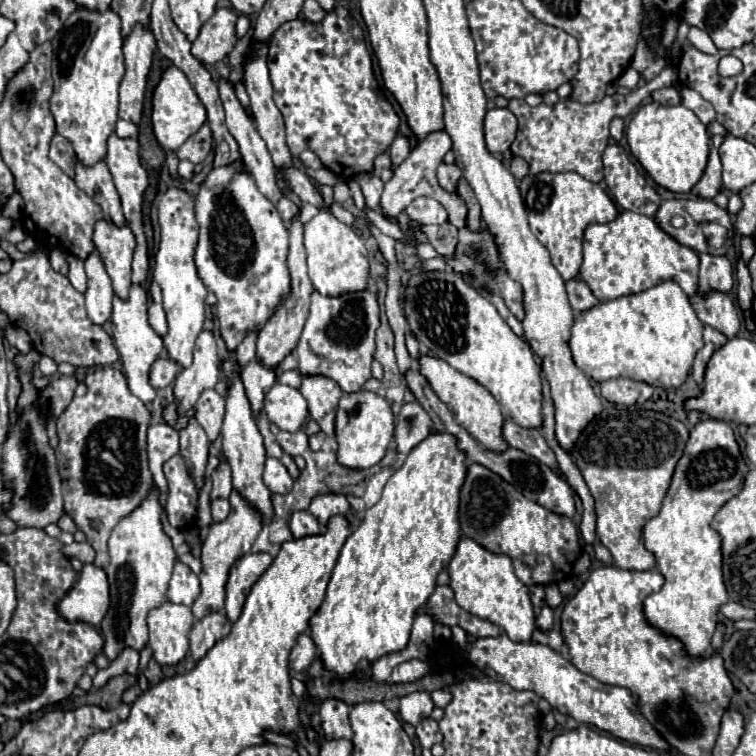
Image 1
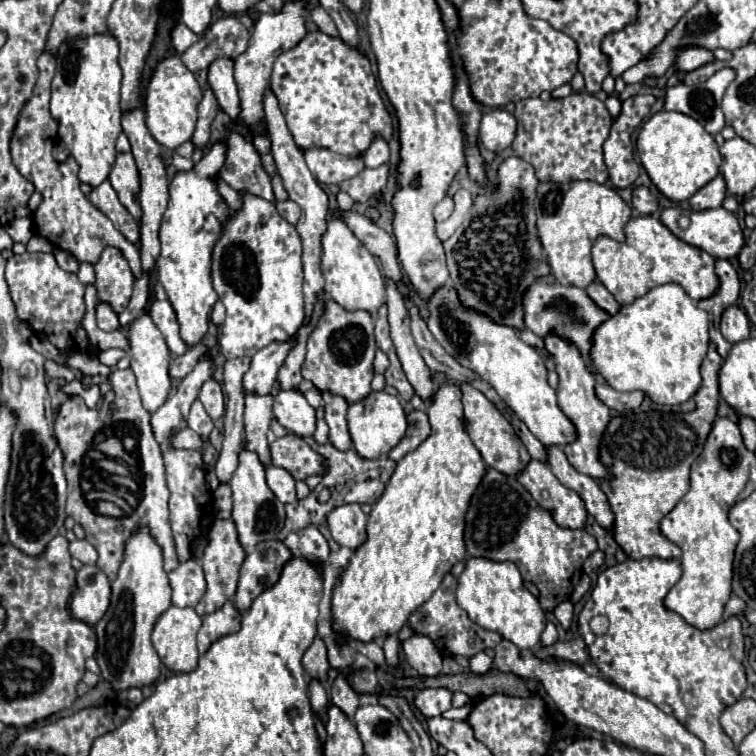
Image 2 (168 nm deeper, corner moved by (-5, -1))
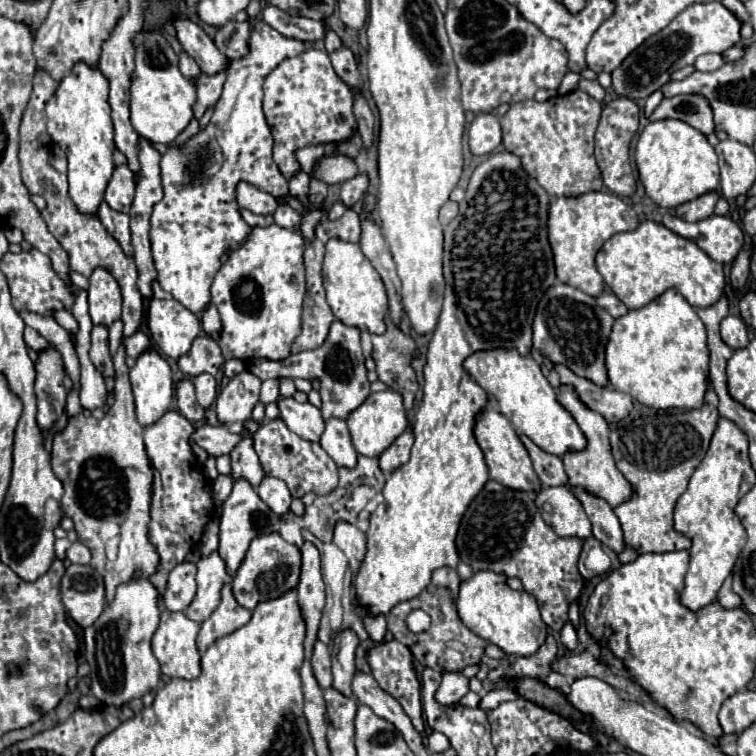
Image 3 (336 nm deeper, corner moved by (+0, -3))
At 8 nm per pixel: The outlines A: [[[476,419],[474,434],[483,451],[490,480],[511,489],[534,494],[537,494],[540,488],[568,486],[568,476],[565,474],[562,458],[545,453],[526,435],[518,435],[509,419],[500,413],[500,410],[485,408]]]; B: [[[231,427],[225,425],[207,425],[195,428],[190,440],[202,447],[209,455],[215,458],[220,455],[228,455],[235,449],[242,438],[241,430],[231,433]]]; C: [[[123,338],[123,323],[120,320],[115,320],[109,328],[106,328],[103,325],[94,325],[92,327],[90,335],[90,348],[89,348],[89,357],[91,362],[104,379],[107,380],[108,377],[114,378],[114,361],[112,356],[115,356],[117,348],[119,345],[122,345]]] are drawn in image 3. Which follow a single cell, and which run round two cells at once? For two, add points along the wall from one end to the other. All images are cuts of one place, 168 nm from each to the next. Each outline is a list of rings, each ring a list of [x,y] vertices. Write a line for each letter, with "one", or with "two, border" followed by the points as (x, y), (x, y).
A: two, border (520, 436), (519, 438), (531, 459), (532, 469), (542, 487)
B: one
C: two, border (108, 328), (107, 343), (109, 352), (112, 355)

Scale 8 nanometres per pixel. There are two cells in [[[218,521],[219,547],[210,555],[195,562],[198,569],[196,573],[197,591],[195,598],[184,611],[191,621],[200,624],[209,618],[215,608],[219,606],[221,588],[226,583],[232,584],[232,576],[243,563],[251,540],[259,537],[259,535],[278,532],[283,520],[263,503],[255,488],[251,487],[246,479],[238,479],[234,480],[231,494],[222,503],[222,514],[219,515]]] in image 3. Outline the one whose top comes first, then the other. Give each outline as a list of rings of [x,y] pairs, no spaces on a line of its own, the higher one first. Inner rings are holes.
[[[246,479],[234,480],[231,494],[222,503],[222,514],[219,515],[219,544],[218,555],[225,562],[227,573],[234,576],[238,567],[246,557],[248,547],[252,539],[259,535],[278,532],[282,518],[275,515],[273,511],[260,499],[259,495]]]
[[[218,551],[200,558],[195,562],[197,566],[197,591],[195,598],[185,609],[184,613],[191,621],[203,623],[219,606],[221,588],[226,583],[232,584],[232,575],[227,573],[225,562],[219,557]]]

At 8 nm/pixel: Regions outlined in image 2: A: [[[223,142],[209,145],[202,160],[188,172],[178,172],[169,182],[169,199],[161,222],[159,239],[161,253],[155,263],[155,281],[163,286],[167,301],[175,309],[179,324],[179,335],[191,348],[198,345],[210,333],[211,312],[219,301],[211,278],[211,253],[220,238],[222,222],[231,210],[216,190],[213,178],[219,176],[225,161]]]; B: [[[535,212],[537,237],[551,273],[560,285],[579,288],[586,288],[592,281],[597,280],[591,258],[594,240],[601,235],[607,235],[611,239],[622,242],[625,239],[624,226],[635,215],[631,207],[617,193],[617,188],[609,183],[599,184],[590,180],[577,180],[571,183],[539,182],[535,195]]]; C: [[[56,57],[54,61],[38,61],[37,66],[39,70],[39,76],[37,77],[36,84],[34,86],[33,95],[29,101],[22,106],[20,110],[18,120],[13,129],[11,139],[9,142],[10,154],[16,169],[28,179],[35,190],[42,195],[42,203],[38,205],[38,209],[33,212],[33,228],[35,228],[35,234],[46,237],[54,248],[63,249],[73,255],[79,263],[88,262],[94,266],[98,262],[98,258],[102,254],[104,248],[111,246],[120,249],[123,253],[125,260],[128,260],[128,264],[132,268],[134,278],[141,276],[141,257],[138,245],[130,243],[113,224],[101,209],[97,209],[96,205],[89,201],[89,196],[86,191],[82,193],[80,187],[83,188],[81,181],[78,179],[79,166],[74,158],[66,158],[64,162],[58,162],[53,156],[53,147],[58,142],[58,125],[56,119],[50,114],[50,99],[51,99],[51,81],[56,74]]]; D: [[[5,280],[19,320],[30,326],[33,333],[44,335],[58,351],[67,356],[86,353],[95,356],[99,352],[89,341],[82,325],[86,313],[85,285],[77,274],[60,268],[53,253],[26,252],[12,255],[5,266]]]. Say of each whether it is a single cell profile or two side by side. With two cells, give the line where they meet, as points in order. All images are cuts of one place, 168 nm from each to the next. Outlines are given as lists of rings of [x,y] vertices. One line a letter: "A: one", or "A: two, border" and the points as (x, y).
A: one
B: one
C: one
D: one

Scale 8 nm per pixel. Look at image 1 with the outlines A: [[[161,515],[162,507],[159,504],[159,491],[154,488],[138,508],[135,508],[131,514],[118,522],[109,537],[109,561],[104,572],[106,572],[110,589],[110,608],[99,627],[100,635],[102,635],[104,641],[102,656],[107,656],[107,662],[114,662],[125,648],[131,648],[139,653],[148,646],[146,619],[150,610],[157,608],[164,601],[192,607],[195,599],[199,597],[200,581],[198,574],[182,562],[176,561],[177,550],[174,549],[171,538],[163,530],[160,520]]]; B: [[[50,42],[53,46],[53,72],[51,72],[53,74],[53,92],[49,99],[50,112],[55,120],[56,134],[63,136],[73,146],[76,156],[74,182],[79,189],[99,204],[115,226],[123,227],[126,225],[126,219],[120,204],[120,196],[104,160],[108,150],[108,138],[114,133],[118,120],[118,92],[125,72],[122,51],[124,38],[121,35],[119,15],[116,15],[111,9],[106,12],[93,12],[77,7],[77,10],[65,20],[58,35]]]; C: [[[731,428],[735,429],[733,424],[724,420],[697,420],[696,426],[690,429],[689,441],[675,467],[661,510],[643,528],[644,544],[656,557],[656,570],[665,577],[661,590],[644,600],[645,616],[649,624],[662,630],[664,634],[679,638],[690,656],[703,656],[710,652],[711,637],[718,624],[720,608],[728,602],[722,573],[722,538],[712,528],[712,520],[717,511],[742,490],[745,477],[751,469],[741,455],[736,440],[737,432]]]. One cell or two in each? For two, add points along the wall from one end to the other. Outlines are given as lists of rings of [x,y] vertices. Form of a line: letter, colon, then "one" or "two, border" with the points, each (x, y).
A: two, border (176, 561), (168, 581), (165, 593), (166, 600)
B: two, border (103, 160), (101, 159), (92, 165), (85, 165), (78, 160), (76, 161)
C: one

